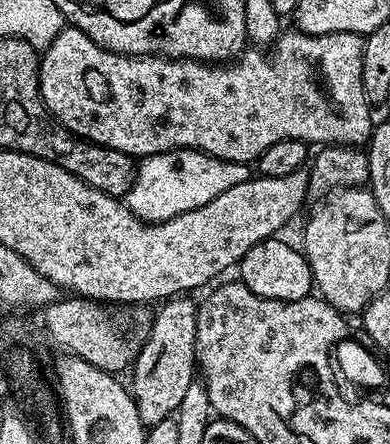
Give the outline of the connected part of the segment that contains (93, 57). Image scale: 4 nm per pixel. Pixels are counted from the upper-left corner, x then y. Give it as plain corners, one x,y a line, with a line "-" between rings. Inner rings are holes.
64,27
48,48
41,50
38,90
47,113
69,133
93,145
127,153
132,159
171,153
173,149
195,149
216,159
254,163
280,139
300,139
314,147
362,147
369,142
372,106
364,95
362,43
363,38
357,33
308,35
286,31
269,52
250,47
229,63
207,63
114,53
88,39
84,31

